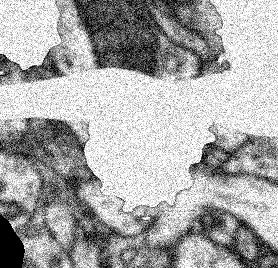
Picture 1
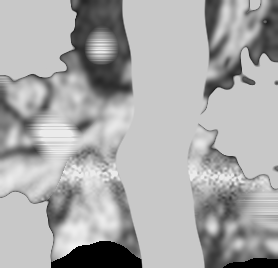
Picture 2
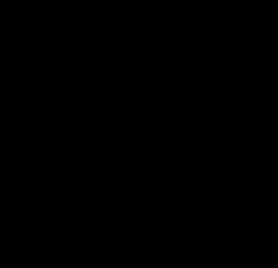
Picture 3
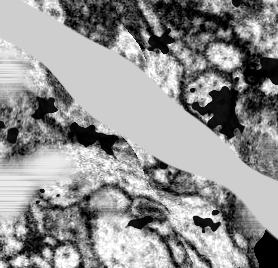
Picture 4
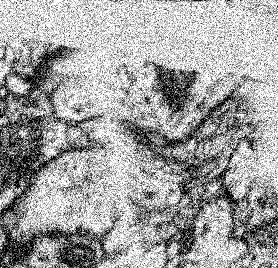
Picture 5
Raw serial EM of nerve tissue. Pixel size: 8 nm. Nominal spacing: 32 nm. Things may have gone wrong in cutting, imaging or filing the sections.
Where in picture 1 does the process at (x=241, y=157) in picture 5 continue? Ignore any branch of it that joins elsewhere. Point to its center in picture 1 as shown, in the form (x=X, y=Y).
(x=58, y=221)

